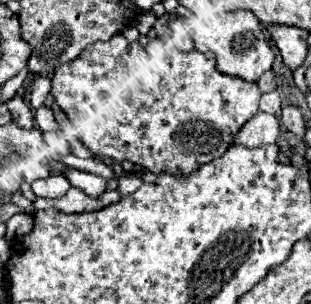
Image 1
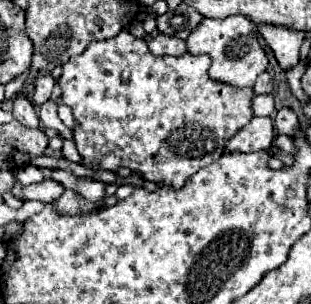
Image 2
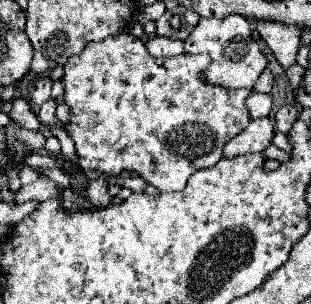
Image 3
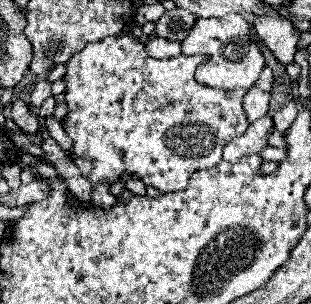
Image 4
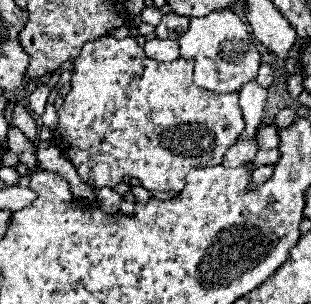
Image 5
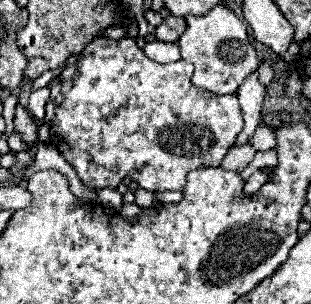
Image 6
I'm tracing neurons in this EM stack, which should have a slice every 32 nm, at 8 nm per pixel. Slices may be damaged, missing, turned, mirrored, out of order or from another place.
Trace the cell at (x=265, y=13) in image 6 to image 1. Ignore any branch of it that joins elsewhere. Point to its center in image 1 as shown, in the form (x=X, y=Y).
(x=292, y=43)

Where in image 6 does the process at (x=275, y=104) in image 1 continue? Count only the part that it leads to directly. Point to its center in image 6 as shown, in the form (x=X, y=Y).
(x=251, y=95)

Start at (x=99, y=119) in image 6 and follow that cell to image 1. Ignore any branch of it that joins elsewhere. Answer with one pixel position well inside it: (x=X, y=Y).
(x=173, y=111)

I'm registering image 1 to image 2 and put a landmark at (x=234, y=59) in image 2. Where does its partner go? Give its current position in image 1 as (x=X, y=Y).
(x=239, y=55)

